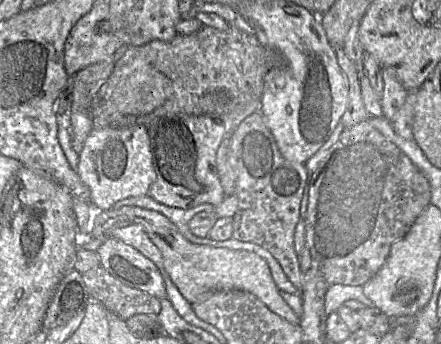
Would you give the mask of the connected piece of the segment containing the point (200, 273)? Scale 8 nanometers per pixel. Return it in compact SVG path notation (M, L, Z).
M124 206L96 211L88 237L106 237L114 229L140 224L162 254L163 265L171 281L190 303L215 290L243 290L258 297L271 311L290 323L298 324L300 317L285 302L273 280L266 260L256 253L210 245L194 244L187 240L163 214L136 206Z

